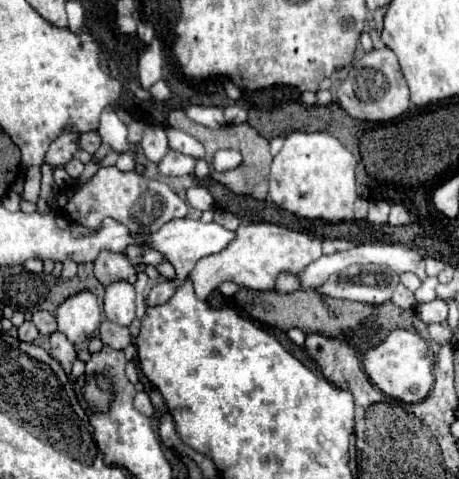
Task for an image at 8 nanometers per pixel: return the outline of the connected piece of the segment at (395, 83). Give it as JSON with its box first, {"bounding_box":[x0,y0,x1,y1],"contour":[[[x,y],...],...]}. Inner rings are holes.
{"bounding_box":[337,48,409,122],"contour":[[[389,48],[371,50],[361,60],[357,60],[353,64],[349,76],[337,90],[337,96],[339,96],[341,108],[357,120],[371,120],[371,122],[393,120],[393,118],[405,114],[409,108],[409,90],[407,90],[403,74],[401,74],[397,56]]]}

